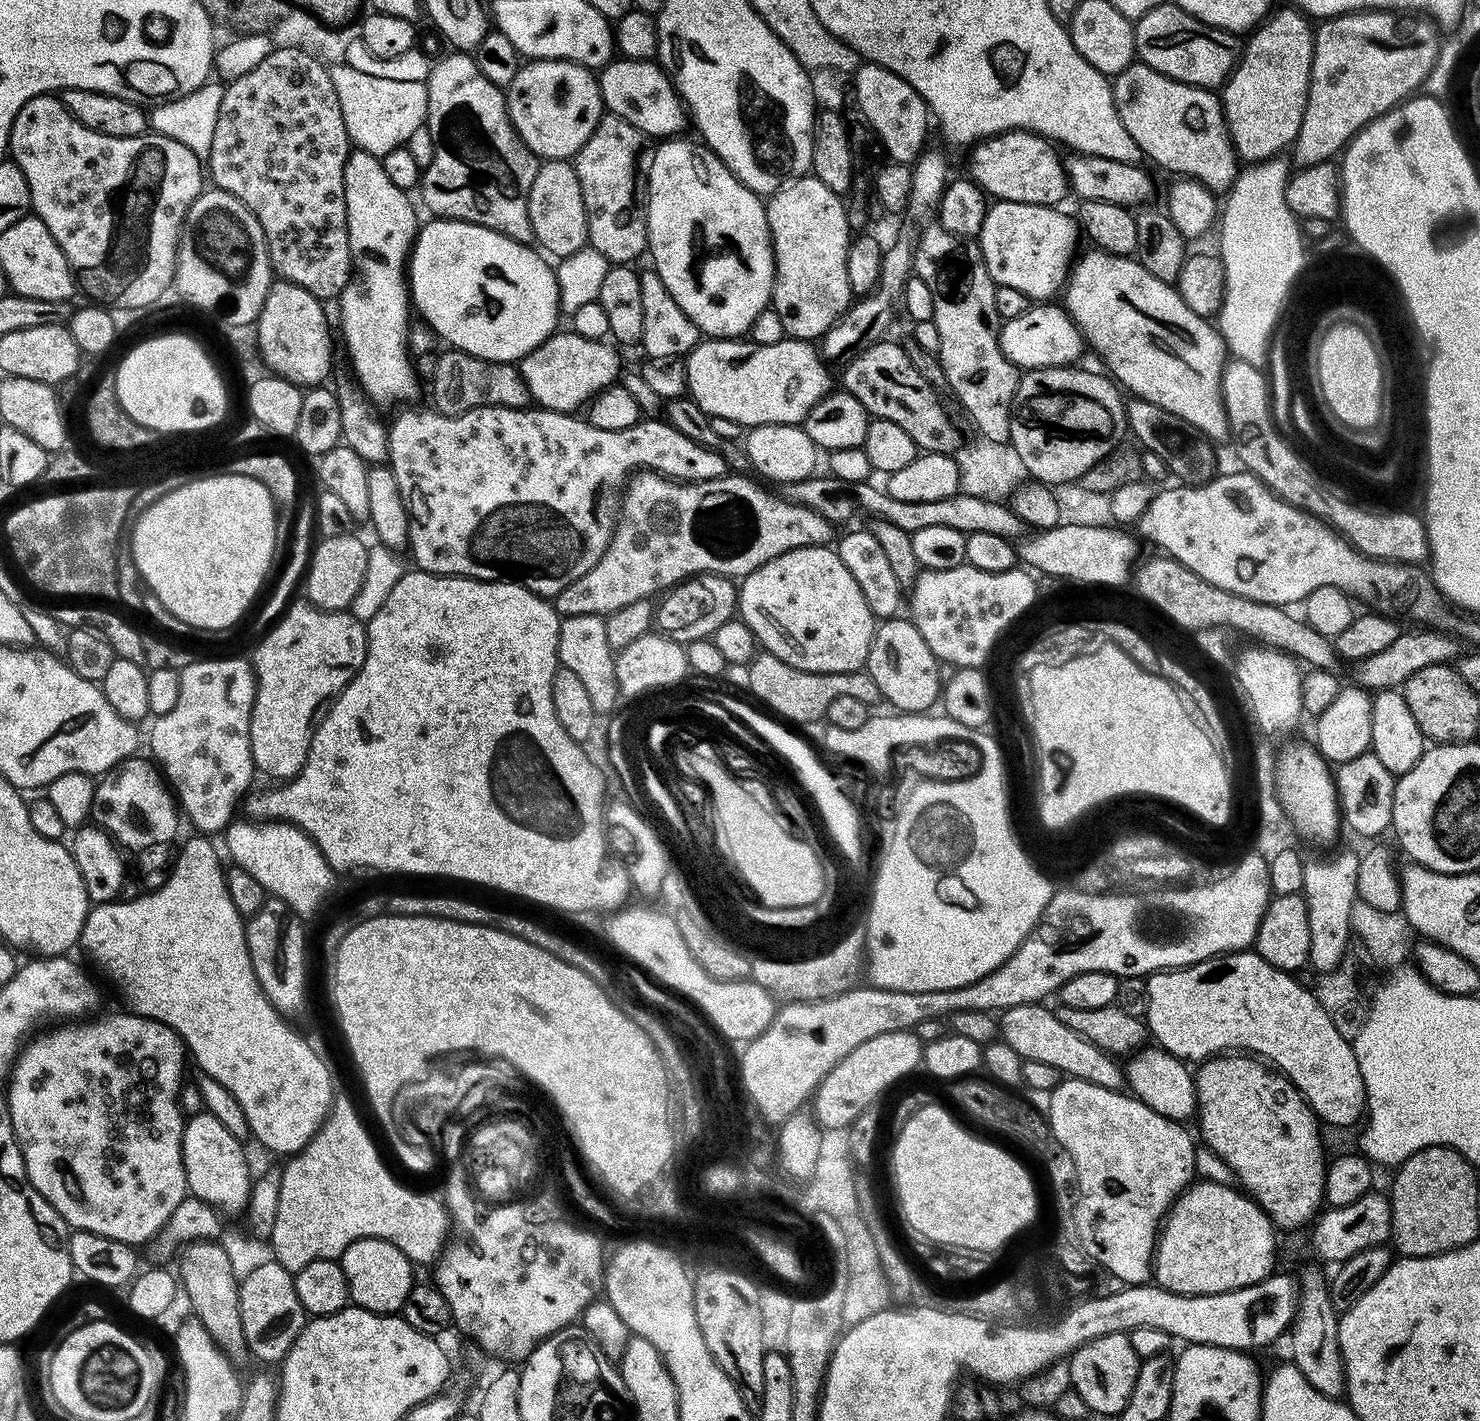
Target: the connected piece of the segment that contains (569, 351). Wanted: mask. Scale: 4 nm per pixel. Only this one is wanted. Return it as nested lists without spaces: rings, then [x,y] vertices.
[[[560,330],[530,350],[530,354],[519,361],[518,367],[528,387],[529,397],[539,407],[547,408],[549,412],[572,414],[583,409],[601,390],[613,387],[621,379],[620,356],[615,350],[603,339],[591,340],[580,337],[573,330]]]

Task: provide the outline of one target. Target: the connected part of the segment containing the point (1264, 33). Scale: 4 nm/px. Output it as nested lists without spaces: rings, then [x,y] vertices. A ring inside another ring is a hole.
[[[1279,8],[1247,37],[1236,69],[1222,85],[1228,133],[1237,157],[1248,164],[1287,153],[1295,145],[1306,114],[1316,45],[1314,24],[1299,8]]]

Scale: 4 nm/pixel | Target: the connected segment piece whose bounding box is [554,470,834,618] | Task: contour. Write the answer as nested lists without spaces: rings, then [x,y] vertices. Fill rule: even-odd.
[[[641,470],[627,481],[624,513],[618,516],[612,541],[602,558],[578,582],[554,597],[554,607],[561,617],[594,614],[609,617],[632,603],[647,601],[655,592],[671,590],[685,578],[693,576],[727,576],[743,578],[766,562],[795,548],[824,546],[834,532],[833,525],[814,510],[785,500],[783,495],[767,492],[763,483],[755,484],[748,474],[729,474],[713,480],[681,482],[669,480],[658,472]]]

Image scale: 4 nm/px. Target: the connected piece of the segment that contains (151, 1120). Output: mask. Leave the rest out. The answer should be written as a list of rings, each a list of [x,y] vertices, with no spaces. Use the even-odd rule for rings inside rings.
[[[112,1012],[109,1016],[97,1015],[83,1022],[64,1022],[59,1026],[49,1027],[52,1029],[42,1033],[41,1036],[33,1035],[16,1057],[16,1063],[13,1064],[12,1071],[7,1077],[6,1099],[10,1118],[14,1122],[14,1134],[18,1138],[22,1158],[26,1162],[28,1181],[32,1183],[34,1190],[38,1190],[38,1194],[42,1194],[42,1198],[46,1198],[46,1202],[50,1202],[50,1206],[54,1206],[54,1210],[58,1210],[61,1218],[68,1223],[69,1229],[98,1234],[123,1244],[139,1246],[144,1243],[147,1245],[156,1237],[162,1226],[166,1226],[170,1214],[174,1214],[174,1210],[178,1210],[178,1206],[182,1206],[182,1202],[190,1195],[182,1158],[182,1134],[186,1116],[180,1109],[180,1090],[186,1080],[184,1077],[186,1045],[176,1035],[176,1031],[166,1027],[162,1022],[124,1012]]]

